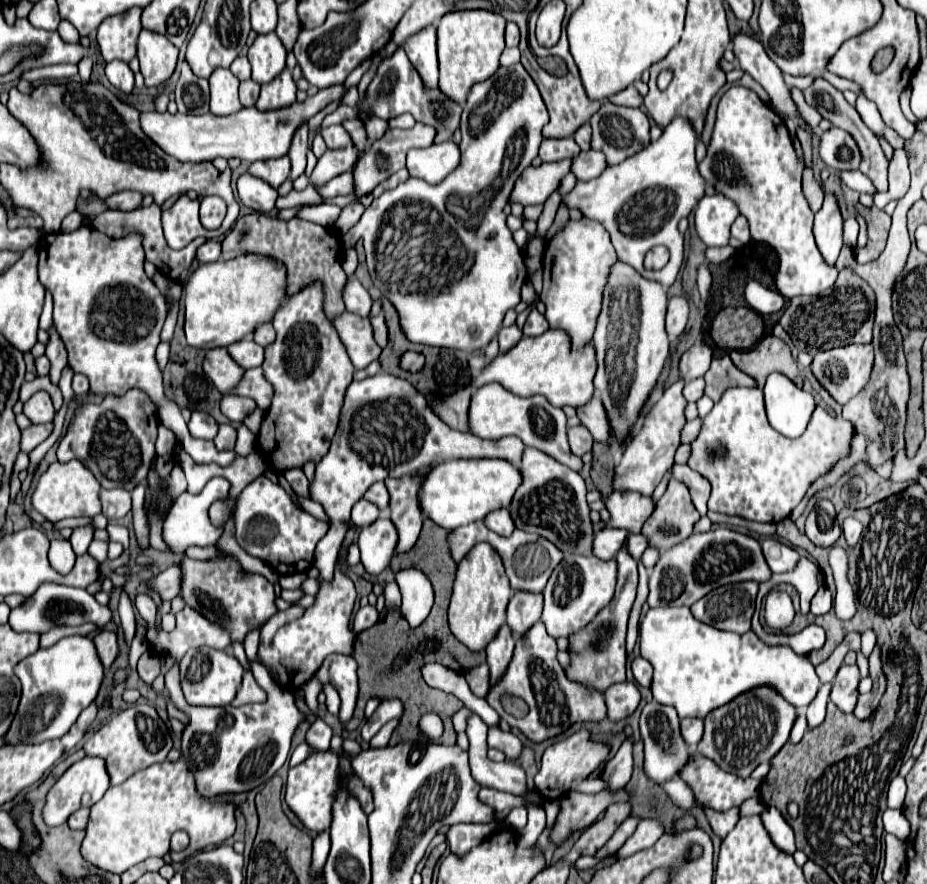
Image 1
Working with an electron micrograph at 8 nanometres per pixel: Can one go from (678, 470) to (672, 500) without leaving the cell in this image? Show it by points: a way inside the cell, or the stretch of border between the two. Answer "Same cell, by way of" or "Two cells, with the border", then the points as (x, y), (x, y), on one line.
Two cells, with the border (674, 478), (679, 479), (679, 482), (683, 482), (683, 484), (687, 485), (693, 504), (695, 505), (697, 512), (699, 512), (700, 517)

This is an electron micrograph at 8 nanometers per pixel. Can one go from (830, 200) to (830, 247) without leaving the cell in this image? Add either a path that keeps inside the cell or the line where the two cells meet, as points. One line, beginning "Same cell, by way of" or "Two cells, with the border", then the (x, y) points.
Same cell, by way of (823, 229)

